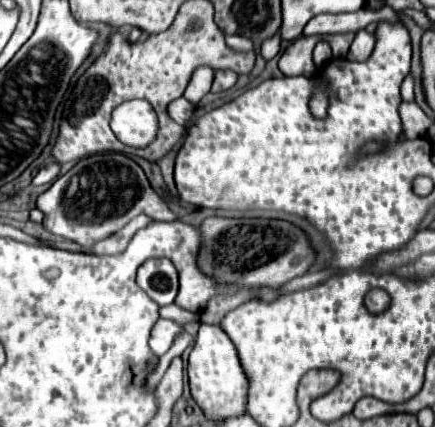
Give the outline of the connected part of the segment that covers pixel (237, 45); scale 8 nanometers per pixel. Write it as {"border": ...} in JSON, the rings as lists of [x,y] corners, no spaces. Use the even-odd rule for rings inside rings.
{"border":[[[226,35],[226,45],[234,51],[250,51],[254,43],[244,35]]]}

